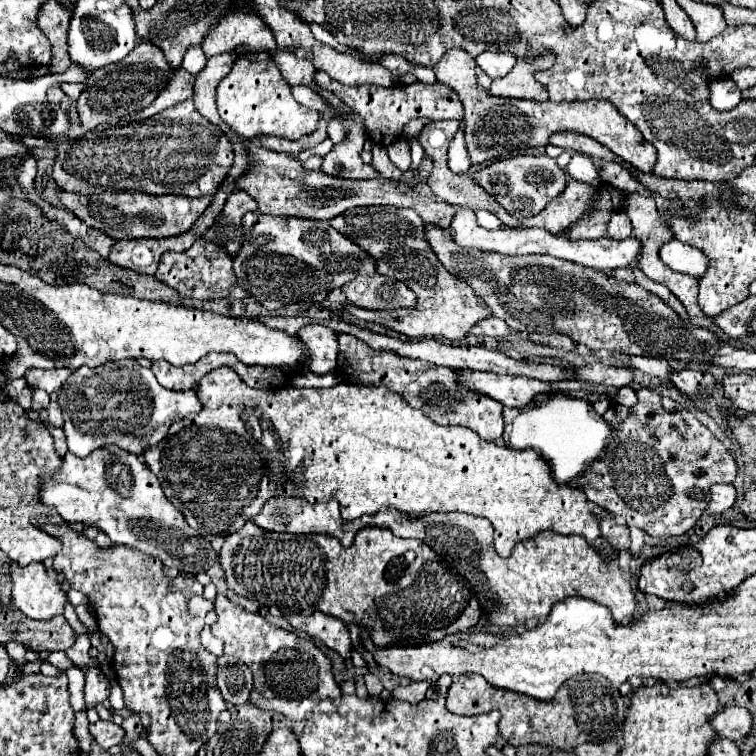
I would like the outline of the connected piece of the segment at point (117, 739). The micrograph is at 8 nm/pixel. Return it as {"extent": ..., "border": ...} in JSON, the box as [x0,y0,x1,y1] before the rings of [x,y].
{"extent":[90,720,124,748],"border":[[[98,720],[96,724],[90,724],[90,732],[94,736],[94,740],[104,748],[112,748],[116,744],[122,744],[124,740],[124,730],[120,726],[116,726],[114,722],[104,722],[104,720]]]}

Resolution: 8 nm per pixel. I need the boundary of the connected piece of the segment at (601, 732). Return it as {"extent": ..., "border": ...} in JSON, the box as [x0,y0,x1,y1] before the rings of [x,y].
{"extent":[446,674,626,748],"border":[[[466,674],[454,678],[448,698],[446,698],[448,710],[454,714],[480,714],[488,710],[500,710],[500,736],[506,738],[512,744],[556,744],[556,748],[576,748],[584,742],[598,742],[606,738],[614,738],[616,730],[622,728],[622,722],[626,718],[626,706],[624,700],[604,676],[598,674],[578,674],[564,682],[564,686],[558,690],[558,694],[548,700],[540,702],[536,698],[528,698],[516,692],[500,690],[494,686],[488,686],[484,678],[478,674]]]}

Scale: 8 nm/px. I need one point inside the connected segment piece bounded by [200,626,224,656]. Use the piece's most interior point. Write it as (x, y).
(211, 642)

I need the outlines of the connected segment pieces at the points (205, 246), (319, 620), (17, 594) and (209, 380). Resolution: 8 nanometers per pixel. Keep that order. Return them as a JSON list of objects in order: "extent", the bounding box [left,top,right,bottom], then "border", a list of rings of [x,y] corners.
[{"extent":[156,238,236,300],"border":[[[200,238],[188,252],[168,252],[160,260],[160,266],[156,270],[156,278],[166,282],[170,288],[178,290],[186,298],[198,298],[198,300],[216,300],[216,298],[226,298],[230,286],[236,284],[236,276],[232,272],[232,260],[226,258],[226,252],[210,244],[208,240]]]},{"extent":[288,610,352,658],"border":[[[314,610],[312,614],[292,614],[288,616],[288,622],[292,628],[298,628],[304,634],[324,642],[324,646],[328,646],[330,650],[336,650],[342,658],[350,656],[352,646],[350,646],[348,628],[340,618]]]},{"extent":[12,562,68,620],"border":[[[42,562],[28,564],[24,568],[12,566],[12,598],[28,618],[48,620],[64,614],[68,596],[62,584],[48,576]]]},{"extent":[144,366,616,558],"border":[[[220,366],[210,373],[206,374],[198,386],[194,388],[198,394],[198,400],[202,404],[202,410],[198,414],[190,414],[178,422],[172,422],[166,438],[158,442],[158,446],[152,446],[144,452],[144,460],[148,468],[156,474],[156,478],[162,484],[162,490],[166,498],[174,504],[178,512],[184,514],[186,522],[190,526],[196,526],[200,534],[214,538],[214,536],[228,536],[240,526],[244,526],[252,516],[258,514],[260,506],[272,496],[298,496],[306,498],[308,502],[326,502],[330,498],[336,498],[340,502],[340,512],[344,520],[354,520],[364,514],[374,514],[378,510],[388,510],[388,508],[398,508],[404,510],[406,514],[430,514],[430,512],[468,512],[474,516],[484,516],[492,522],[494,526],[494,547],[498,555],[502,558],[508,558],[516,542],[522,542],[524,538],[532,538],[534,534],[542,530],[554,530],[558,534],[578,534],[584,536],[596,550],[600,550],[606,558],[616,558],[616,552],[608,548],[606,540],[600,536],[598,520],[594,516],[594,508],[588,506],[588,500],[580,490],[570,488],[570,486],[556,486],[552,478],[548,478],[548,466],[540,462],[540,456],[534,450],[524,450],[516,452],[510,448],[496,446],[494,442],[484,442],[476,432],[460,426],[438,426],[436,422],[424,418],[420,410],[412,410],[404,400],[398,398],[396,392],[384,388],[384,386],[352,386],[352,384],[336,384],[332,388],[280,388],[280,390],[254,390],[246,386],[240,376],[228,366]]]}]

